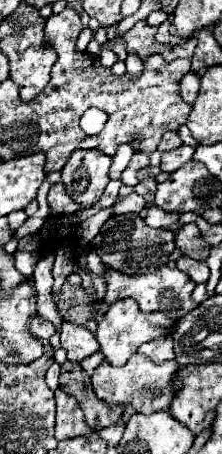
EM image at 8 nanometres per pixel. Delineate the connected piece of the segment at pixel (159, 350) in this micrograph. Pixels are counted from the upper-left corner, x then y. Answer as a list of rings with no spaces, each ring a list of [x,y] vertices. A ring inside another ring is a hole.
[[[171,335],[159,337],[157,341],[141,345],[139,353],[147,355],[153,363],[163,363],[167,359],[173,359],[175,357],[175,353],[173,353],[173,339],[171,339]]]

